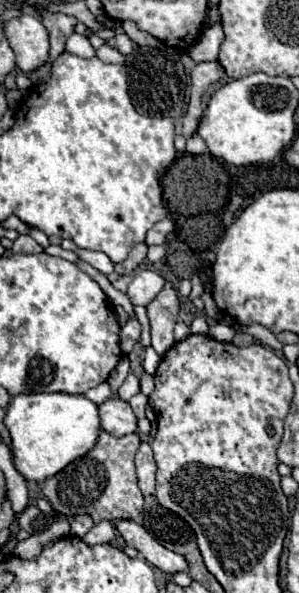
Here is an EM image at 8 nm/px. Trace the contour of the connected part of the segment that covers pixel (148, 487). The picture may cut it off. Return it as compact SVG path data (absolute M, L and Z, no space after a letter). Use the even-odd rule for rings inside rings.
M146 441L140 443L134 461L136 461L138 485L140 485L142 493L144 495L152 495L154 493L154 485L156 485L156 463L154 463L152 447Z

